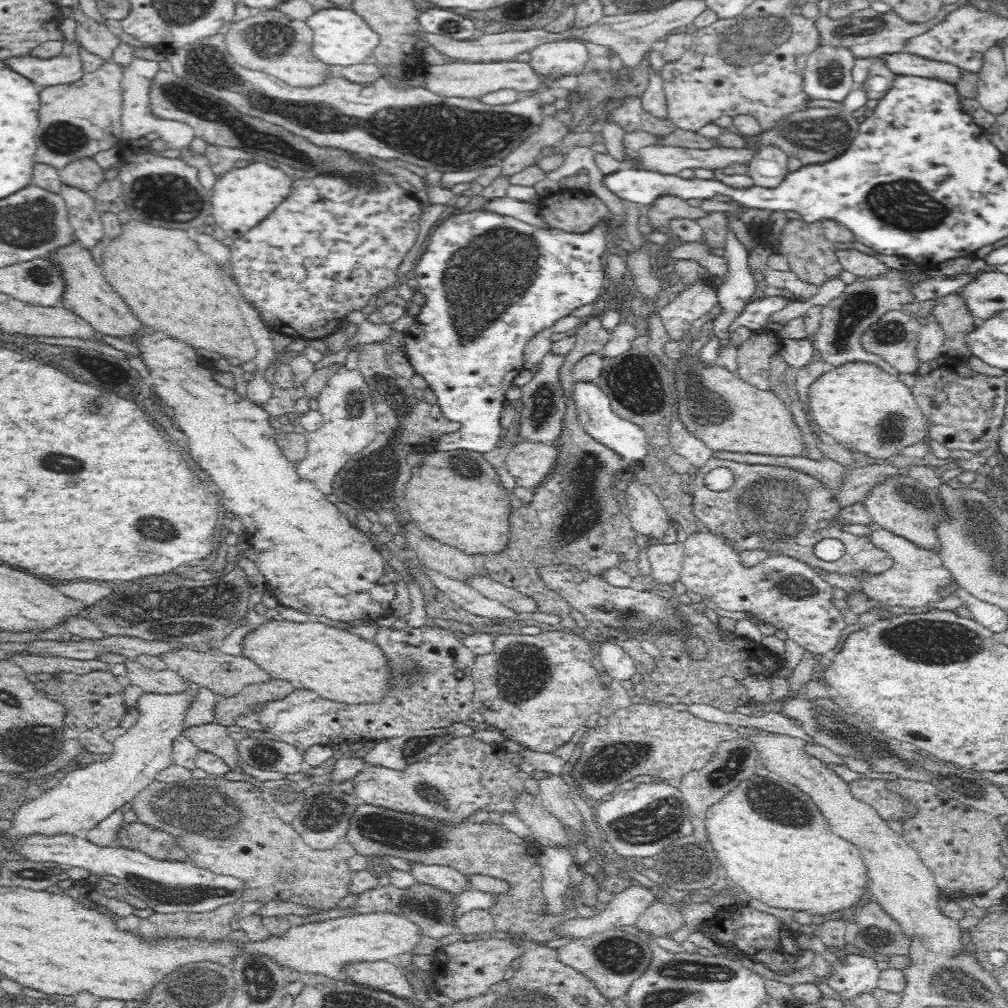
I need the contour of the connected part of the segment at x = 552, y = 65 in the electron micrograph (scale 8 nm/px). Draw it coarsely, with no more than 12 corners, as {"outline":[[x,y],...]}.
{"outline":[[558,39],[530,52],[544,75],[570,74],[587,63],[583,42]]}

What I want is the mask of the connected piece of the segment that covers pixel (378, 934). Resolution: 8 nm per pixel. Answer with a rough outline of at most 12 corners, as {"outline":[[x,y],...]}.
{"outline":[[394,911],[290,926],[246,947],[302,976],[394,961],[422,927]]}

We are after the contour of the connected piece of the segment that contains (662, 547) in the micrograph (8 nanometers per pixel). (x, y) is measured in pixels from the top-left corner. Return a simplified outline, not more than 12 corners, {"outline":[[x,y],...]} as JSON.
{"outline":[[683,542],[645,544],[650,578],[679,580]]}

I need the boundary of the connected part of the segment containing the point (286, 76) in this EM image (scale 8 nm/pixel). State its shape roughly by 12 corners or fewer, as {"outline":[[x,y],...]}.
{"outline":[[280,9],[252,11],[224,30],[230,56],[296,88],[330,65],[313,30]]}

